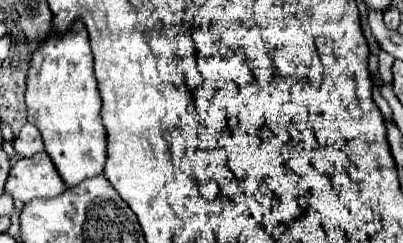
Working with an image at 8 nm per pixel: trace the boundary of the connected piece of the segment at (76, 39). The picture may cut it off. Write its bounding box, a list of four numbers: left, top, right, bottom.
[25,23,107,187]

